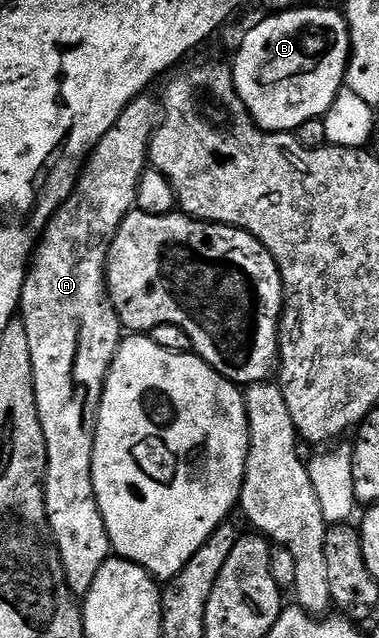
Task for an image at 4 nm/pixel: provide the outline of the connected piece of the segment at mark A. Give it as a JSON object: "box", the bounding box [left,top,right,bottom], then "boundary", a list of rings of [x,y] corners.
{"box":[18,95,158,595],"boundary":[[[141,95],[136,97],[124,108],[122,115],[118,115],[114,127],[110,127],[110,131],[106,131],[106,135],[102,135],[102,139],[92,148],[88,160],[84,163],[84,168],[80,170],[80,178],[76,181],[75,187],[72,188],[72,196],[65,199],[60,204],[59,211],[48,220],[48,226],[44,228],[42,240],[37,244],[34,256],[31,258],[28,274],[24,276],[24,286],[22,287],[18,310],[19,320],[24,322],[26,336],[28,342],[30,342],[30,363],[34,367],[34,379],[32,382],[34,383],[34,395],[38,403],[38,419],[42,423],[42,435],[46,435],[46,455],[48,456],[48,466],[44,476],[46,515],[52,528],[52,540],[56,542],[56,550],[62,559],[66,583],[70,587],[70,591],[77,595],[86,595],[90,591],[90,587],[94,583],[94,575],[98,575],[102,563],[106,563],[113,552],[112,544],[108,538],[108,528],[104,525],[104,516],[100,513],[98,499],[94,491],[94,483],[92,482],[92,456],[94,455],[94,439],[96,438],[96,413],[100,409],[100,397],[104,394],[104,379],[108,376],[108,368],[112,366],[112,360],[122,340],[122,326],[112,306],[112,300],[108,298],[108,290],[104,280],[104,266],[108,263],[108,248],[114,239],[114,235],[120,230],[122,219],[126,219],[126,215],[132,212],[136,204],[136,192],[138,191],[140,176],[142,176],[146,166],[149,164],[148,145],[152,141],[152,135],[156,132],[158,124],[158,101],[157,98],[155,101],[154,98],[148,96]]]}

